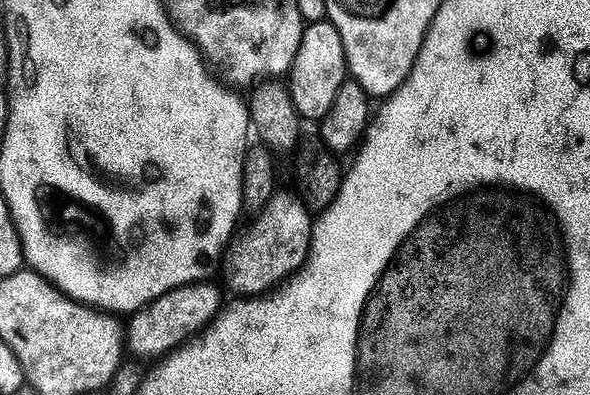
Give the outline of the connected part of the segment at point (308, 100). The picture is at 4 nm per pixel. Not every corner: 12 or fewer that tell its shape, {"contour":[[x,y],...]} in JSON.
{"contour":[[312,22],[287,81],[306,122],[324,121],[349,76],[339,31]]}

